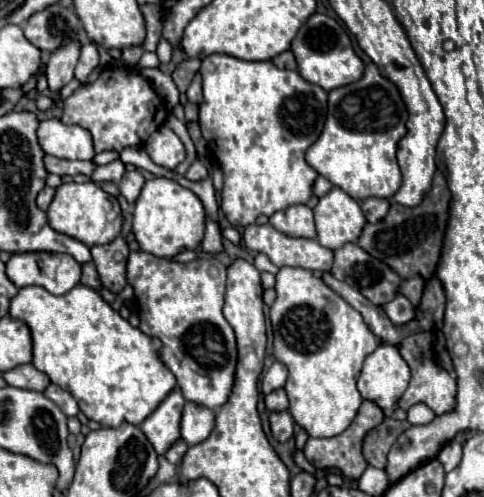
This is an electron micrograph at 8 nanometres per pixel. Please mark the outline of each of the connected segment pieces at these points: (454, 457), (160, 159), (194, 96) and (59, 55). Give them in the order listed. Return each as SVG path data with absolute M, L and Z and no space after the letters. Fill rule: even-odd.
M454 439L454 441L446 443L436 459L444 465L444 471L452 471L462 459L462 443L460 443L460 439Z
M166 125L156 129L148 137L148 143L144 145L144 149L156 165L162 165L168 169L174 169L178 163L182 163L186 159L186 149L184 149L182 141Z
M196 75L196 77L192 79L192 83L190 83L190 87L188 87L186 95L188 95L188 101L190 101L190 103L196 103L196 105L200 105L200 103L202 103L202 91L200 91L200 75Z
M68 43L60 47L60 51L54 51L48 65L46 65L46 79L48 79L48 89L52 93L58 93L66 83L74 79L74 67L78 63L80 55L80 45L78 43Z

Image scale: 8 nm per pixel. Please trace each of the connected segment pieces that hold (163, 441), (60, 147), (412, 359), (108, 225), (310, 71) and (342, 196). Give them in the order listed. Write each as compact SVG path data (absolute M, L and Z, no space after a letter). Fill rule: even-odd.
M174 387L168 397L156 407L156 411L140 425L158 455L162 455L180 437L180 415L184 403L186 399L182 391Z
M44 119L38 125L38 143L44 153L60 159L92 159L92 137L78 125L64 125L60 119Z
M420 331L418 335L410 335L406 339L402 339L400 343L400 355L404 357L404 361L410 365L412 369L412 381L406 389L406 393L402 395L402 399L398 401L400 409L410 409L416 403L424 403L428 405L436 415L442 415L444 411L450 411L454 407L454 399L456 399L456 379L450 377L450 373L446 373L446 369L442 369L436 359L434 359L434 331Z
M92 181L62 183L54 193L54 199L52 199L46 215L48 215L48 223L52 229L78 239L88 247L110 243L112 239L118 237L120 227L122 227L122 213L120 213L118 199L112 199L106 191L102 191L100 185L96 185ZM114 209L116 209L116 219L108 219L108 215Z
M314 13L298 31L298 35L292 41L292 53L296 57L298 63L298 73L308 81L314 83L318 87L322 87L324 91L332 91L336 87L354 83L356 79L360 79L364 65L360 61L360 57L352 51L352 41L346 33L346 29L332 17L328 15L320 15Z
M332 187L324 197L320 197L314 207L318 243L336 249L344 243L354 243L366 225L360 205L340 187Z

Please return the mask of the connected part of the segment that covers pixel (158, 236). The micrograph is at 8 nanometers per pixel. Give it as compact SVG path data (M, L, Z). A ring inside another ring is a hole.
M154 177L144 183L136 203L134 203L134 223L132 233L144 253L156 257L174 257L180 251L196 249L204 237L206 209L196 193L184 189L172 179Z

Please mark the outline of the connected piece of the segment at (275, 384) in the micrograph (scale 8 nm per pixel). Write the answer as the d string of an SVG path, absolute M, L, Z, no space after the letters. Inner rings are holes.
M276 361L276 363L266 371L266 375L264 375L264 379L262 379L262 393L270 393L270 391L274 391L274 389L284 387L286 377L288 377L288 369L286 369L282 363Z

